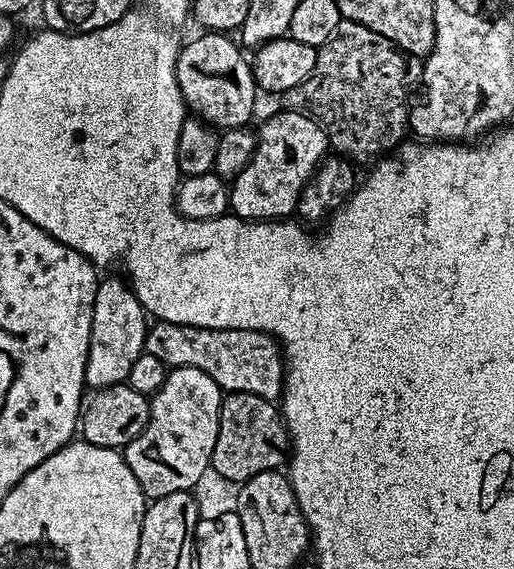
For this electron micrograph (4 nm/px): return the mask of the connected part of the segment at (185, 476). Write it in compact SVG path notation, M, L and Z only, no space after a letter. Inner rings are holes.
M175 367L170 370L161 388L149 399L147 425L143 433L135 437L135 441L131 441L123 448L123 454L131 473L135 473L135 481L139 481L143 493L150 500L162 499L180 491L192 492L203 471L212 464L215 437L219 433L222 398L221 387L215 385L215 381L207 377L203 369Z

